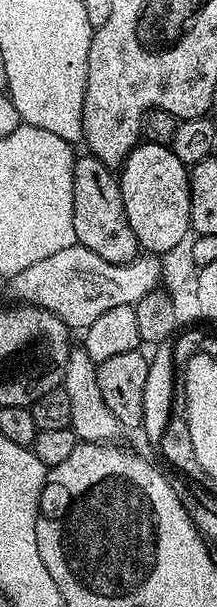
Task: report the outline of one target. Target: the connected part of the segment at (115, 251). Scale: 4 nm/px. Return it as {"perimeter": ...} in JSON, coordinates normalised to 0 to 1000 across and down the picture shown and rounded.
{"perimeter":[[[415,254],[369,255],[336,273],[336,379],[355,400],[484,425],[484,432],[585,435],[645,420],[613,372],[576,359],[535,285]]]}

